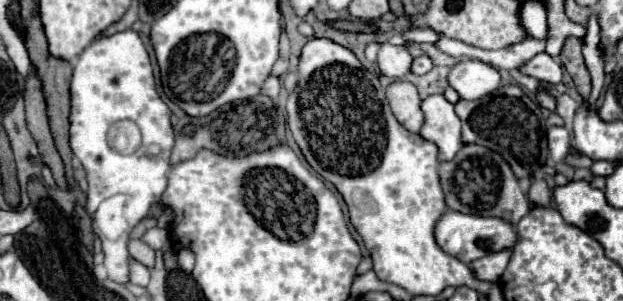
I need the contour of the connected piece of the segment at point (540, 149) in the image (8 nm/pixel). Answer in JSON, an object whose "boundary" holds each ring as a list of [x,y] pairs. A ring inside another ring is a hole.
{"boundary":[[[500,86],[492,94],[472,102],[458,100],[454,110],[462,122],[462,144],[480,144],[488,150],[500,152],[518,180],[532,178],[546,164],[548,148],[544,148],[546,128],[542,110],[522,92],[520,86]]]}

